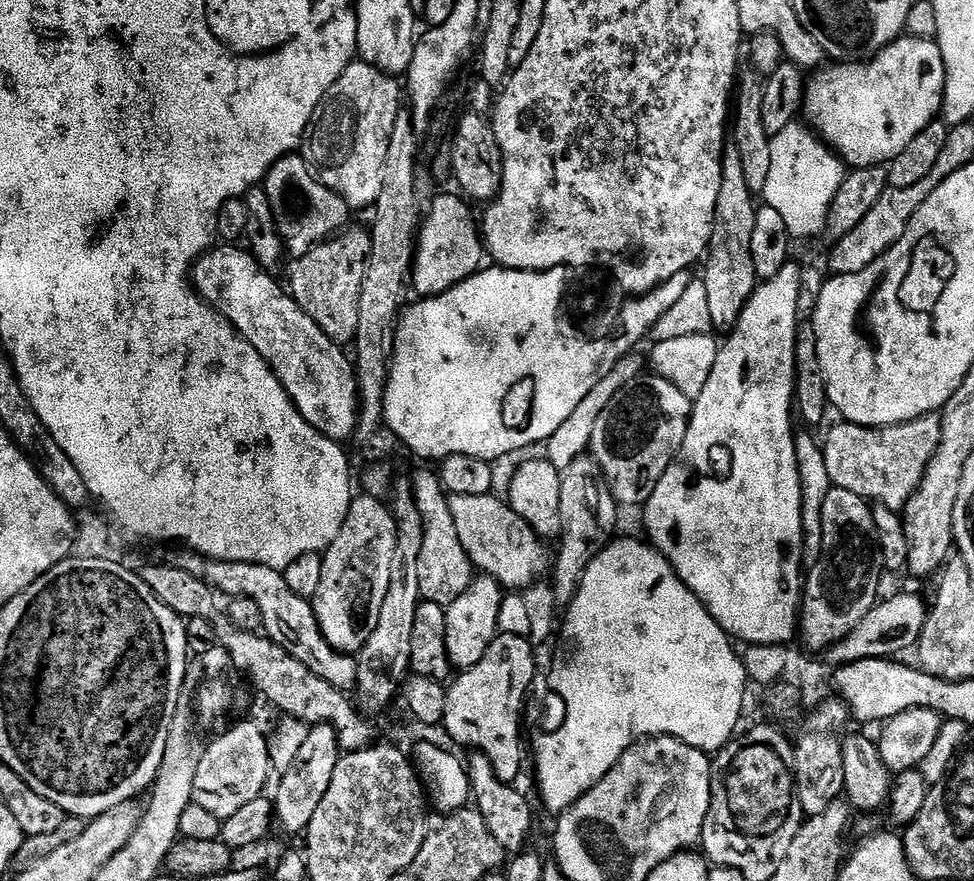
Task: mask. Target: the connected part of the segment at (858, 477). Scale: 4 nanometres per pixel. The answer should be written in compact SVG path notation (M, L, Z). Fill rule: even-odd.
M932 413L909 423L891 424L888 427L858 427L856 424L840 422L837 428L829 430L828 437L823 437L822 447L826 458L826 470L830 473L835 487L850 490L869 502L884 504L898 512L908 504L909 498L916 492L925 474L925 468L940 442L940 416Z

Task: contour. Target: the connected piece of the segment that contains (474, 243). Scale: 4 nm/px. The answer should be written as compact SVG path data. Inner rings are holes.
M433 195L416 233L416 255L414 269L410 274L412 286L416 286L416 296L437 296L470 278L480 271L486 260L486 249L478 220L472 217L469 201L463 195Z

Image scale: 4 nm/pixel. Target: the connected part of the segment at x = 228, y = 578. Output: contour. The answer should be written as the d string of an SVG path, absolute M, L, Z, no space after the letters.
M180 550L184 552L172 552L166 556L167 563L175 568L186 570L186 574L194 574L202 582L206 582L217 593L231 598L241 596L258 602L258 610L262 610L263 635L267 636L286 654L298 658L306 670L318 674L330 686L334 686L339 692L351 693L356 686L357 657L334 650L330 642L320 632L316 621L316 610L312 600L302 598L286 586L286 578L283 571L270 566L262 566L254 562L230 562L229 560L212 560L208 556L201 556L195 550Z

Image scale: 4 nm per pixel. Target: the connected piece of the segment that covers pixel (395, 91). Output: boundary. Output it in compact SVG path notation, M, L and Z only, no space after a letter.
M353 62L338 82L326 90L314 110L300 142L299 155L330 191L341 196L349 209L375 205L382 190L382 170L394 122L402 110L402 84L395 75L372 64Z

